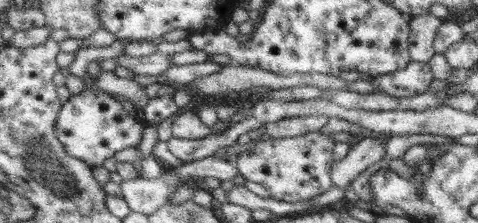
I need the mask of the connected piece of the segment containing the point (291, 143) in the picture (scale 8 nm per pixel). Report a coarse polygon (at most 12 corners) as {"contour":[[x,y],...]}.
{"contour":[[334,134],[266,136],[235,163],[270,197],[335,187]]}

